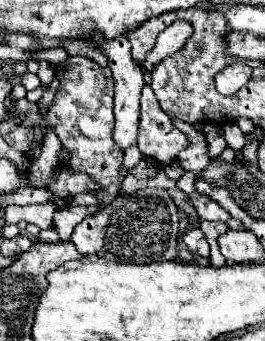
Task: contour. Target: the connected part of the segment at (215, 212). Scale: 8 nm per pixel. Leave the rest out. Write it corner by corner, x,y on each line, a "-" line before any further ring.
190,194
190,200
192,200
192,206
196,208
200,220
218,220
218,222
228,222
232,216
214,200
210,200
208,196
204,194

